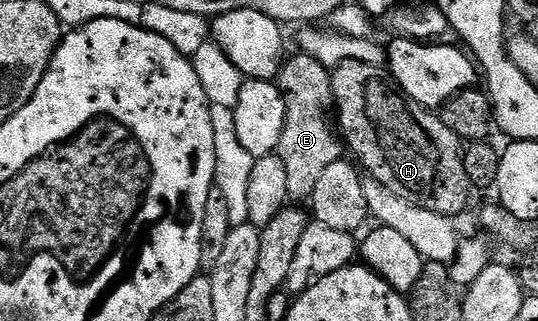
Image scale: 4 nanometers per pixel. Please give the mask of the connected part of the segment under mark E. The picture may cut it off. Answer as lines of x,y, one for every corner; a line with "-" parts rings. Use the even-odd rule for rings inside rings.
294,55
290,60
286,59
280,69
279,87
285,99
285,125
277,152
283,158
283,164
287,166
290,201
305,202
312,197
315,182
319,182
319,177
327,171
327,166
342,159
343,144
331,123
331,109
335,101
330,69
313,57

